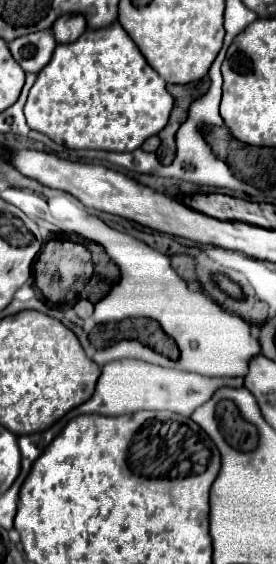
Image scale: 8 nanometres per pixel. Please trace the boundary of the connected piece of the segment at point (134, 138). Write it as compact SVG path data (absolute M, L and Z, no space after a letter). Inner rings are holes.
M114 23L106 29L96 29L96 31L86 29L84 35L80 35L78 41L56 47L52 61L48 63L48 67L44 67L44 71L38 73L38 79L30 89L30 95L28 95L28 101L26 101L26 107L24 107L24 115L26 115L26 121L28 121L30 129L48 135L52 141L56 141L60 145L66 145L68 149L102 149L102 151L118 151L120 153L120 151L136 151L148 137L158 135L164 129L164 125L168 123L170 109L172 109L172 97L166 91L166 81L146 63L146 59L142 57L138 47L132 43L128 33L122 29L122 25Z

